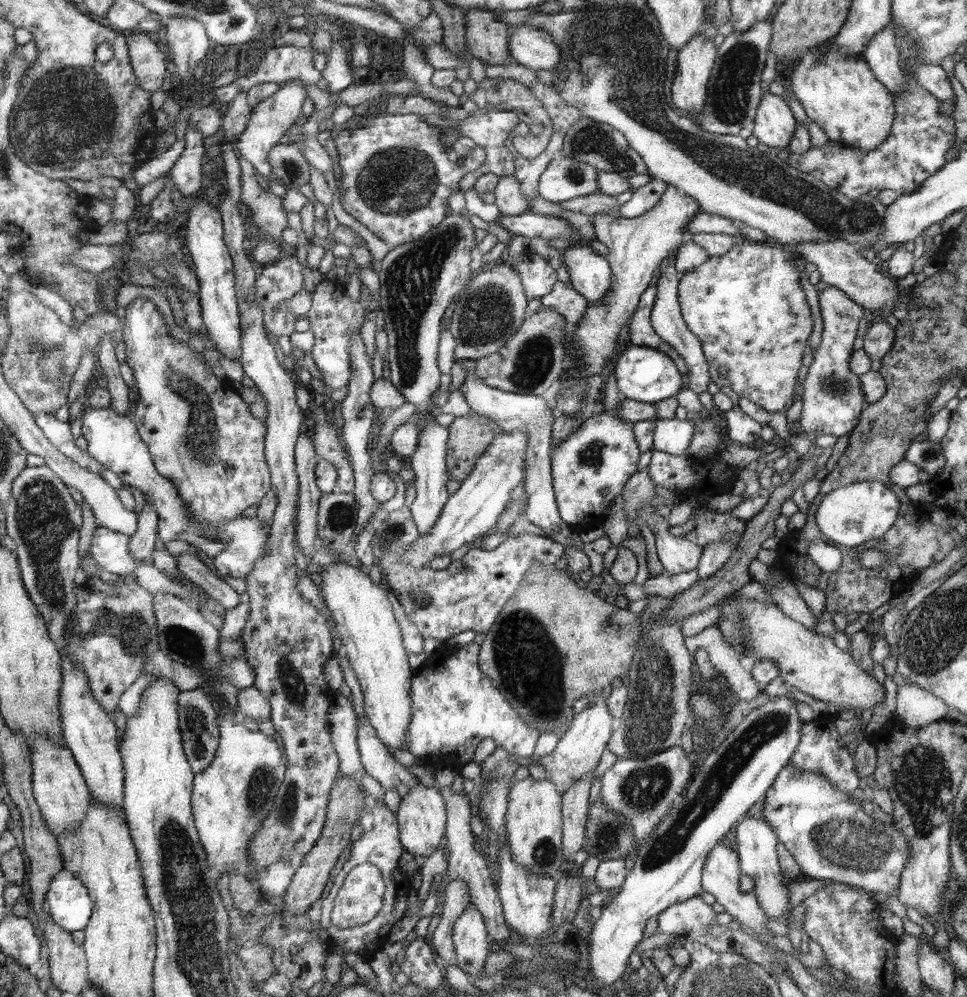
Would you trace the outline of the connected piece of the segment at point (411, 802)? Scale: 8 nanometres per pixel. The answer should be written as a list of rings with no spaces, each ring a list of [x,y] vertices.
[[[422,783],[418,784],[418,787],[412,787],[410,793],[401,798],[397,812],[401,844],[419,862],[430,857],[434,851],[440,848],[442,838],[444,838],[444,828],[447,828],[446,808],[441,792],[436,788],[424,786]]]

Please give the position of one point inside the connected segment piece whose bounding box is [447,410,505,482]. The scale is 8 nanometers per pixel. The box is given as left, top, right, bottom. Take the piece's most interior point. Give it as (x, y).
(471, 436)

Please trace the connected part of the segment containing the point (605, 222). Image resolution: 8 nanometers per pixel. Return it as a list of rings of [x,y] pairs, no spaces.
[[[668,185],[661,200],[655,207],[636,218],[613,217],[607,213],[593,214],[593,226],[597,239],[609,248],[605,256],[612,267],[612,288],[608,298],[600,302],[600,306],[589,306],[584,318],[578,322],[572,337],[577,336],[578,349],[582,351],[582,362],[578,362],[578,370],[574,377],[590,377],[601,374],[613,357],[615,349],[625,337],[625,329],[629,319],[638,308],[642,293],[652,284],[654,270],[658,262],[662,262],[672,250],[682,245],[688,238],[689,222],[702,212],[696,207],[697,200]]]

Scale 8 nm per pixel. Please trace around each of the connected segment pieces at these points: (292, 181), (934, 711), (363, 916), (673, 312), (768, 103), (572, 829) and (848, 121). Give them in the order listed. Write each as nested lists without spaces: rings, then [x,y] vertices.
[[[278,144],[270,149],[269,163],[273,167],[270,180],[278,181],[286,188],[299,189],[300,186],[309,182],[310,164],[294,144]]]
[[[908,681],[897,688],[897,707],[894,719],[905,725],[922,728],[943,720],[951,708],[934,693]]]
[[[362,863],[349,872],[334,901],[332,922],[338,927],[363,926],[378,916],[385,895],[385,880],[377,866]]]
[[[666,266],[659,273],[658,280],[655,282],[657,301],[654,302],[652,312],[653,330],[661,336],[665,342],[680,352],[682,359],[688,367],[687,388],[694,392],[706,392],[711,382],[710,368],[708,367],[700,340],[687,328],[686,322],[682,317],[681,307],[678,299],[678,285],[680,272],[675,266]]]
[[[770,91],[763,94],[753,124],[753,135],[759,142],[771,148],[788,148],[796,130],[796,118],[786,100]]]
[[[588,773],[564,793],[564,846],[567,861],[574,860],[576,853],[583,849],[592,780],[594,774]]]
[[[829,41],[808,50],[798,60],[796,69],[790,74],[789,84],[797,100],[805,108],[808,118],[821,126],[829,140],[869,151],[884,144],[893,130],[897,104],[893,94],[889,92],[889,87],[877,78],[864,58],[850,57],[836,47],[831,48]]]

